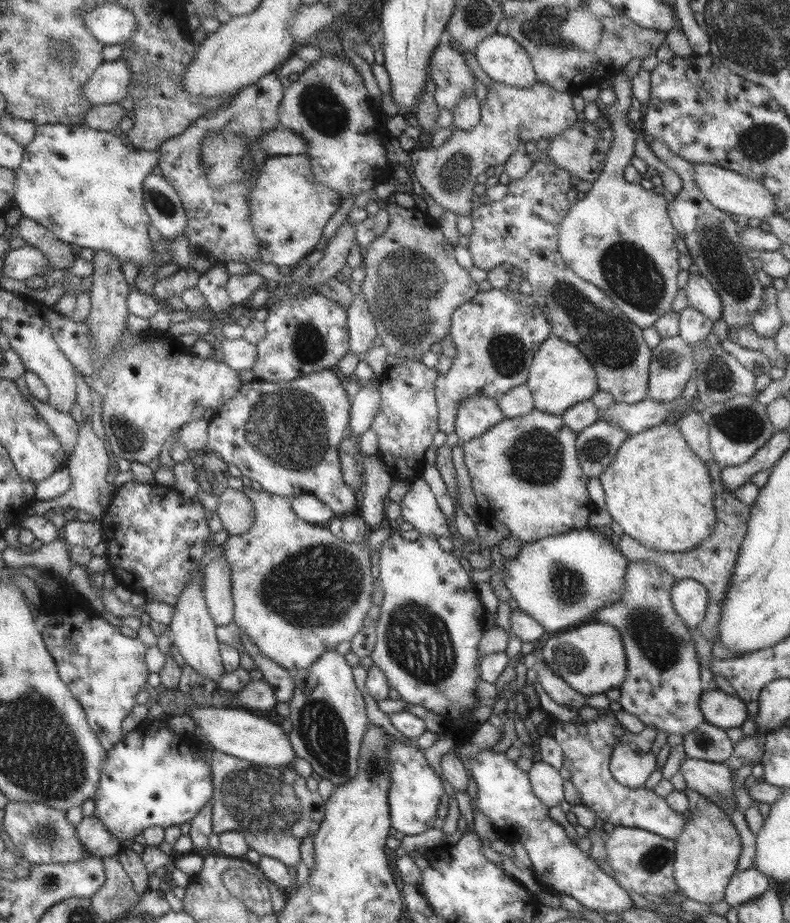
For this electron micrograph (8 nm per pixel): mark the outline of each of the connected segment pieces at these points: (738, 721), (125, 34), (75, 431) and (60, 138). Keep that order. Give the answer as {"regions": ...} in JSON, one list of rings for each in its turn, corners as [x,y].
{"regions":[[[[718,689],[705,690],[702,693],[699,707],[705,722],[724,731],[742,727],[746,718],[750,716],[745,701]]],[[[106,1],[83,14],[83,19],[88,32],[105,46],[124,45],[132,40],[138,29],[136,16],[118,3],[109,4]]],[[[32,394],[29,396],[29,401],[37,410],[37,413],[55,432],[65,453],[71,456],[79,439],[79,425],[72,415],[70,415],[70,412],[60,412],[50,403],[37,400]]],[[[41,125],[36,126],[36,134],[34,140],[28,143],[28,146],[24,147],[24,156],[22,164],[15,170],[16,171],[16,190],[15,190],[15,204],[20,208],[23,216],[31,218],[45,226],[51,233],[54,233],[56,238],[63,240],[70,244],[77,244],[84,248],[92,248],[94,252],[96,250],[104,250],[108,254],[114,254],[114,257],[118,258],[123,265],[127,262],[135,263],[138,268],[142,265],[150,264],[154,260],[153,240],[154,232],[150,226],[150,217],[145,209],[145,202],[143,197],[143,182],[144,179],[152,173],[154,166],[158,165],[159,152],[157,150],[144,150],[138,149],[138,151],[128,149],[119,136],[115,132],[98,131],[89,128],[86,125]]]]}

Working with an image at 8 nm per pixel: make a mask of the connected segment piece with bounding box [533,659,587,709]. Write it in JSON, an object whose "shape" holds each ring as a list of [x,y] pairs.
{"shape":[[[538,659],[533,669],[537,673],[540,684],[556,704],[567,706],[569,709],[587,705],[587,696],[576,692],[561,676],[554,674],[543,660]]]}

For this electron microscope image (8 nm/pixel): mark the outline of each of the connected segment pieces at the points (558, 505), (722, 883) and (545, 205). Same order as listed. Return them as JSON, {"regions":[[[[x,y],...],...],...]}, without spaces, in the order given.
{"regions":[[[[534,409],[523,417],[505,418],[480,436],[462,444],[479,512],[485,521],[505,524],[511,536],[523,543],[562,535],[575,529],[589,529],[589,516],[598,508],[591,502],[589,478],[578,460],[577,438],[578,433],[565,425],[561,415]]],[[[709,800],[702,811],[690,812],[685,829],[682,831],[680,838],[676,841],[676,850],[674,855],[674,878],[678,888],[686,898],[702,902],[702,904],[718,903],[725,900],[725,890],[730,882],[731,876],[738,866],[742,843],[738,830],[734,827],[731,815],[728,811],[722,810]]],[[[550,158],[540,159],[538,162],[534,162],[532,168],[520,179],[511,179],[509,182],[508,194],[498,201],[490,201],[489,203],[482,204],[473,209],[471,212],[471,221],[473,222],[473,231],[469,235],[469,245],[467,247],[472,260],[474,260],[475,266],[478,268],[489,271],[499,264],[512,264],[519,271],[519,274],[523,279],[528,280],[533,288],[534,300],[539,304],[542,312],[546,315],[548,322],[552,325],[552,335],[558,336],[562,340],[575,344],[587,357],[588,360],[593,364],[596,369],[599,390],[610,393],[615,398],[615,402],[625,402],[626,404],[636,404],[642,399],[646,398],[649,394],[648,390],[648,379],[649,379],[649,366],[651,363],[652,349],[646,345],[646,341],[643,340],[642,329],[639,326],[633,324],[633,322],[626,318],[626,315],[614,304],[614,301],[598,286],[580,278],[562,259],[559,254],[559,232],[561,229],[560,224],[564,220],[564,217],[569,213],[571,209],[570,203],[566,199],[566,194],[570,192],[573,185],[570,183],[571,172],[563,169],[561,166],[552,162]]]]}

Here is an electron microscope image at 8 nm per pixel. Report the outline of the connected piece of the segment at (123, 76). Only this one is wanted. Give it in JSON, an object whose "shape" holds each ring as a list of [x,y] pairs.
{"shape":[[[124,60],[105,61],[83,86],[83,93],[93,106],[119,103],[128,94],[131,78],[130,65]]]}

